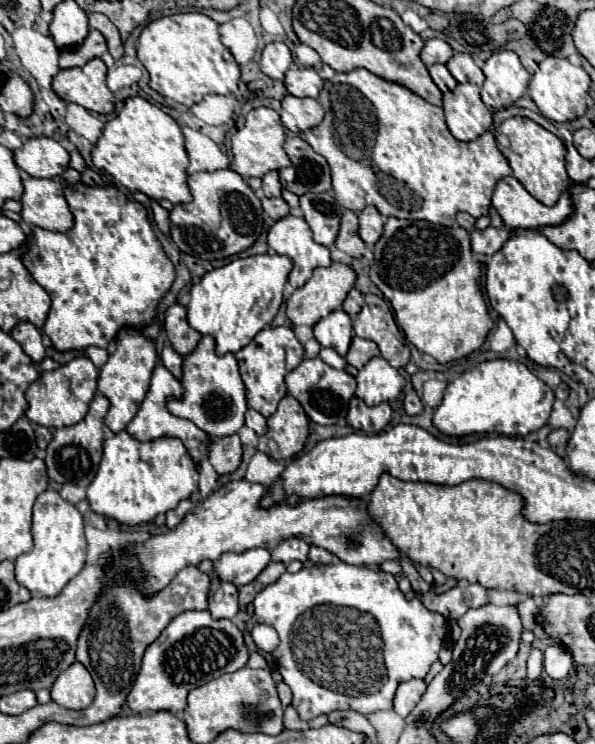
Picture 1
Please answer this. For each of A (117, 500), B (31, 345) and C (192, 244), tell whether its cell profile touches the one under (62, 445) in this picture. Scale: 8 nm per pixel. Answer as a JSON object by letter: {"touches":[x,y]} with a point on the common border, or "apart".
{"A":{"touches":[99,462]},"B":"apart","C":"apart"}

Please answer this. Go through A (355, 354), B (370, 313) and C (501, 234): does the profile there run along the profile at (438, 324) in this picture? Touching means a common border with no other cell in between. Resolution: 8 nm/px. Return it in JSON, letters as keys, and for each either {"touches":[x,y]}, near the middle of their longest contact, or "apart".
{"A":"apart","B":{"touches":[396,321]},"C":{"touches":[470,244]}}

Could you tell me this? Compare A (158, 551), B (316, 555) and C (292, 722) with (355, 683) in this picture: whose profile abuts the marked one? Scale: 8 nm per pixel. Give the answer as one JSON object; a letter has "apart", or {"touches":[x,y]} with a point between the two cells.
{"A":{"touches":[355,564]},"B":{"touches":[321,564]},"C":{"touches":[296,712]}}

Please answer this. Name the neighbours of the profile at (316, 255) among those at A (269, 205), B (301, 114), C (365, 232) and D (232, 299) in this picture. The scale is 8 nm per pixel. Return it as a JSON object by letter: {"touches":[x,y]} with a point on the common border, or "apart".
{"A":{"touches":[282,216]},"B":"apart","C":"apart","D":{"touches":[290,260]}}

